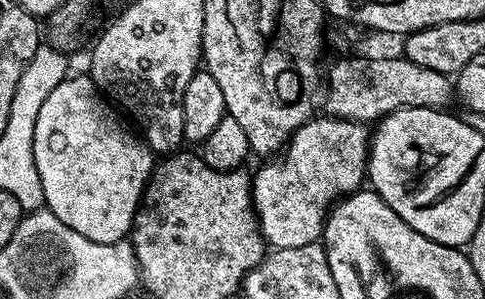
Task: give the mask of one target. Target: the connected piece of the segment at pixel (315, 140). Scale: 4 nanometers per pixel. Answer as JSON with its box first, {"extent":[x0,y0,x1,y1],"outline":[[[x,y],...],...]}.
{"extent":[253,116,371,250],"outline":[[[315,116],[305,122],[295,134],[290,135],[290,140],[281,153],[270,160],[275,162],[260,167],[256,172],[253,171],[254,212],[258,215],[258,228],[266,240],[267,247],[274,250],[304,248],[304,244],[312,244],[321,239],[330,207],[346,195],[354,193],[367,181],[366,161],[370,158],[371,137],[371,131],[363,123],[349,122],[343,118]]]}

